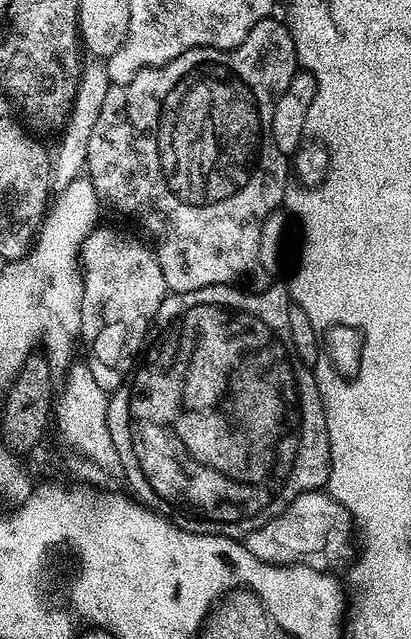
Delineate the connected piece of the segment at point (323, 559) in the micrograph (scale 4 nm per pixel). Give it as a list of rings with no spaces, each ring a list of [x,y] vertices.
[[[316,491],[301,494],[284,513],[279,513],[249,534],[245,544],[252,558],[262,561],[268,567],[287,567],[290,561],[307,561],[311,557],[310,564],[323,571],[328,568],[330,561],[339,565],[352,556],[351,540],[354,537],[356,540],[357,526],[351,512],[341,507],[341,503],[337,503],[337,499],[333,499],[330,493]]]

